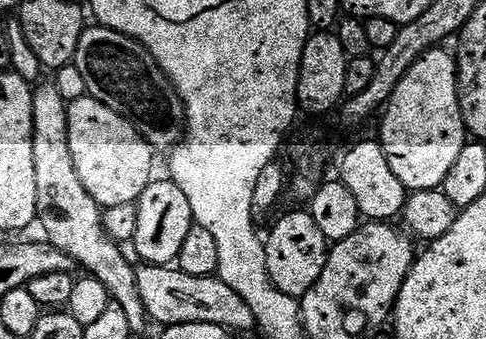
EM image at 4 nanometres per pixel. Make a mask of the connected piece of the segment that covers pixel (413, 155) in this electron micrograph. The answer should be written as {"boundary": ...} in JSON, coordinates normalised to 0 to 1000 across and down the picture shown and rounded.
{"boundary":[[[916,145],[877,150],[858,171],[809,265],[782,351],[780,419],[796,451],[796,487],[829,534],[835,566],[914,555],[920,510],[928,510],[928,487],[936,487],[961,419],[940,271],[938,171]]]}

